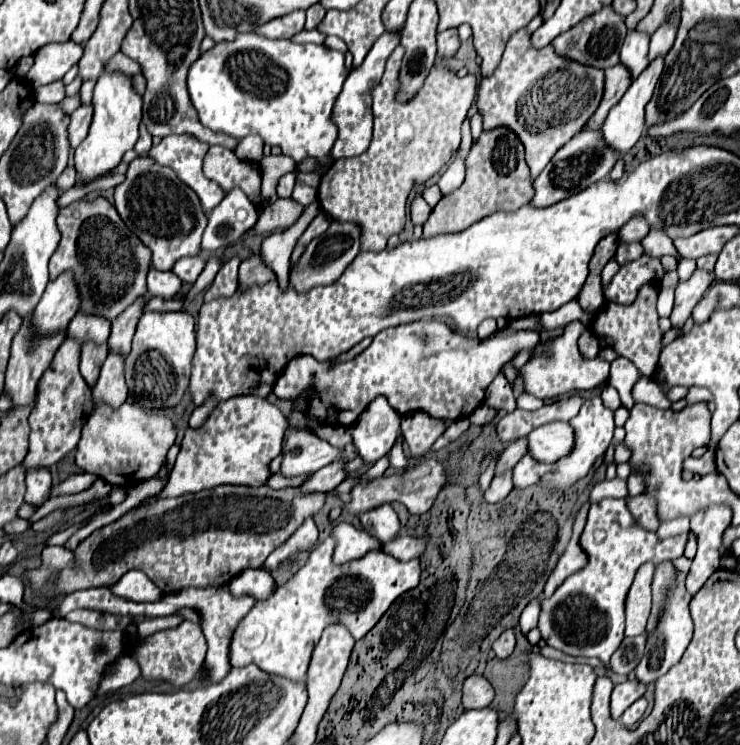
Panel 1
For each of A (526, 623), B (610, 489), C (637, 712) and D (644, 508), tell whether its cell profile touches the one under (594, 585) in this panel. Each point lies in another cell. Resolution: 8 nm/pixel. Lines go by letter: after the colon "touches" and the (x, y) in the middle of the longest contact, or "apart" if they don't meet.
A: touches (539, 613)
B: touches (608, 498)
C: apart
D: touches (636, 519)

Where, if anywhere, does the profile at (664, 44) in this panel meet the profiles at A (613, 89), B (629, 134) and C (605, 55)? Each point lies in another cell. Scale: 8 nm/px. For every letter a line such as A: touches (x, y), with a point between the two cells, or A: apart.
A: apart
B: touches (655, 56)
C: apart

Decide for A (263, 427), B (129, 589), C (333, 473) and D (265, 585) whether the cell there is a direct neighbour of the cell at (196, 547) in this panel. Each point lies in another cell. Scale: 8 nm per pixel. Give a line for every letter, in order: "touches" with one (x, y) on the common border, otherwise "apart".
A: touches (212, 488)
B: touches (144, 574)
C: touches (310, 493)
D: touches (245, 570)

